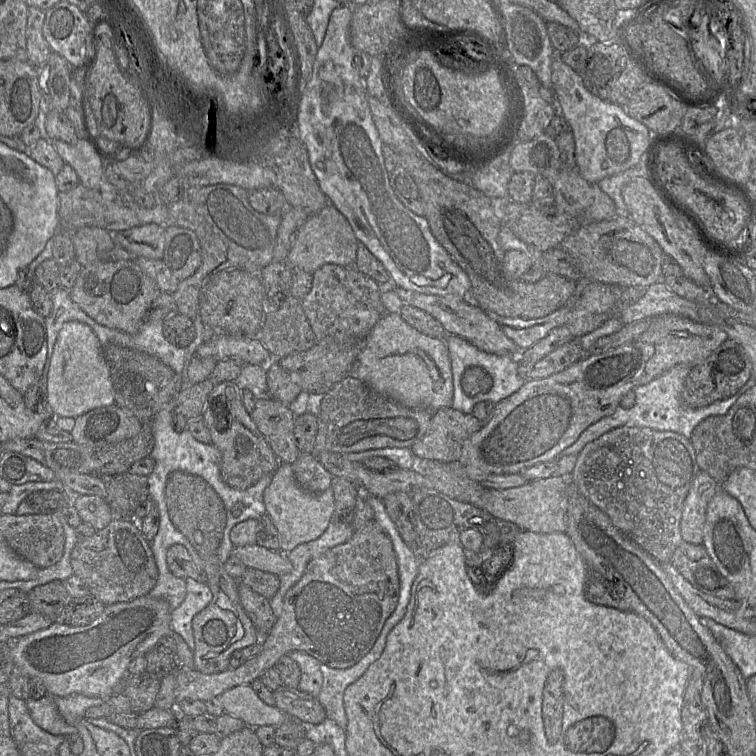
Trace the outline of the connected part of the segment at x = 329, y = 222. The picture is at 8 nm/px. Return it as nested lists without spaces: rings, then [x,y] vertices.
[[[331,203],[319,212],[311,214],[296,233],[286,258],[291,267],[300,268],[313,274],[325,264],[354,267],[357,251],[357,238],[345,216]]]

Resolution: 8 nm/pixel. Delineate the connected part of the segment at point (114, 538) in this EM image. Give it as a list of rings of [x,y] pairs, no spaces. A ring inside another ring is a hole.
[[[115,517],[91,537],[79,540],[72,549],[70,562],[73,574],[82,579],[90,595],[105,606],[147,595],[158,578],[151,544],[143,535],[138,521],[130,517]]]

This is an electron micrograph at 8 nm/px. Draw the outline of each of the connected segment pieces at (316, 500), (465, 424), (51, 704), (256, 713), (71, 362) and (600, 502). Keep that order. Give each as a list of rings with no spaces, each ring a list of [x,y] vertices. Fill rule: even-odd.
[[[280,463],[273,479],[264,490],[266,512],[279,533],[280,551],[288,553],[296,546],[313,541],[327,529],[335,510],[335,498],[331,487],[321,493],[304,491],[296,482],[292,464]]]
[[[453,407],[440,408],[433,411],[424,437],[410,449],[419,461],[457,462],[465,440],[482,426],[472,413],[463,413]]]
[[[50,695],[37,700],[25,700],[32,720],[43,730],[52,733],[67,735],[66,727],[69,724],[60,714],[58,707]]]
[[[250,685],[235,686],[218,697],[225,713],[251,728],[279,726],[290,719],[278,707],[265,704]]]
[[[65,322],[57,336],[47,378],[47,401],[57,417],[77,418],[88,411],[115,404],[115,391],[103,345],[91,327]]]
[[[621,426],[583,447],[569,480],[658,563],[670,563],[675,549],[683,541],[680,533],[683,505],[699,471],[695,449],[684,435],[648,427]]]

